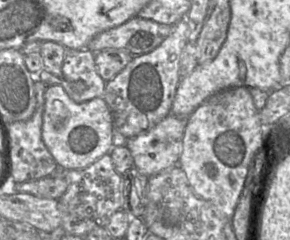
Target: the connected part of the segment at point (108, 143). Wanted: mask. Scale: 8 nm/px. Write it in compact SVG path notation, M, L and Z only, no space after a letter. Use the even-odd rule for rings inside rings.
M59 84L47 85L44 94L42 139L56 163L63 170L84 169L111 151L114 122L109 106L103 97L82 103L75 102ZM55 101L60 101L68 110L61 127L53 125Z

